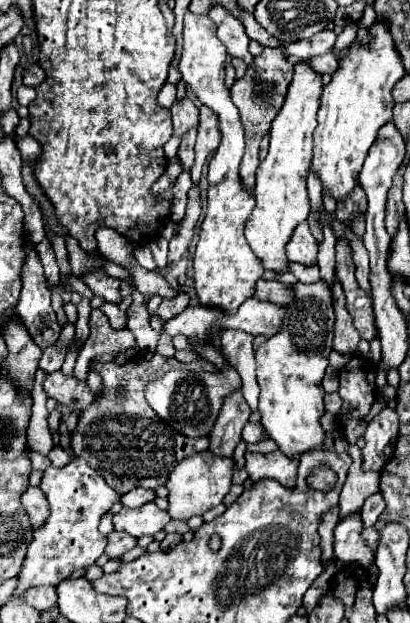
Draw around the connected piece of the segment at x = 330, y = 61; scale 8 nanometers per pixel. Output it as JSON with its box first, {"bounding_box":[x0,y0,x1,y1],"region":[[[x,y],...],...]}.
{"bounding_box":[306,53,338,75],"region":[[[326,53],[326,55],[320,55],[320,57],[310,57],[310,59],[306,59],[308,63],[310,63],[310,67],[314,69],[314,71],[318,71],[318,73],[328,73],[328,75],[332,75],[336,69],[338,69],[338,59],[332,55],[332,53]]]}

